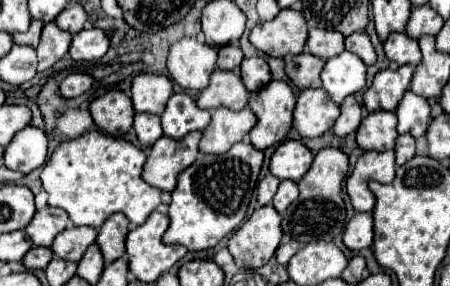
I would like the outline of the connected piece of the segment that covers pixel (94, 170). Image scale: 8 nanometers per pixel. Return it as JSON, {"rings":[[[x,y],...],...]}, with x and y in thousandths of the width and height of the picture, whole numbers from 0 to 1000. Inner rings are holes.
{"rings":[[[191,462],[164,490],[138,497],[93,587],[93,650],[107,671],[107,713],[151,741],[164,790],[222,797],[231,769],[271,741],[293,790],[316,783],[356,713],[356,664],[311,622],[324,545],[293,497],[227,462]]]}

